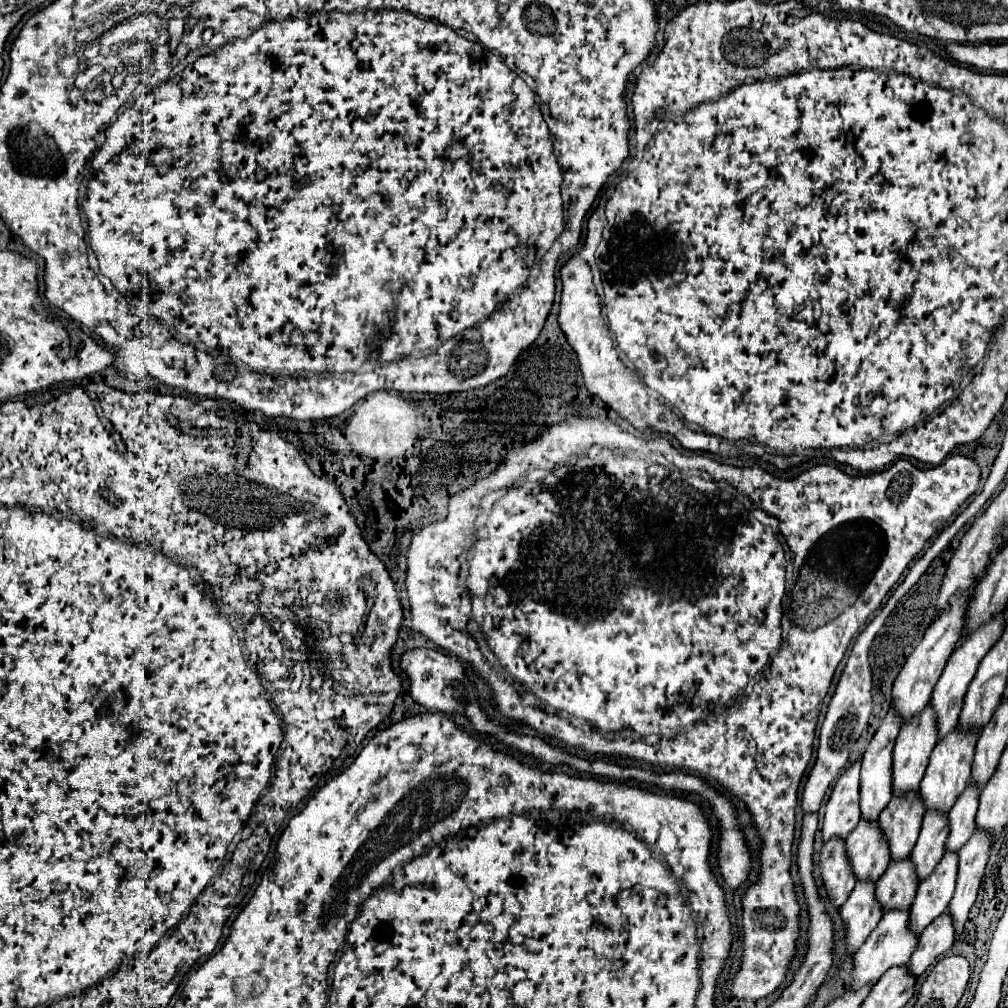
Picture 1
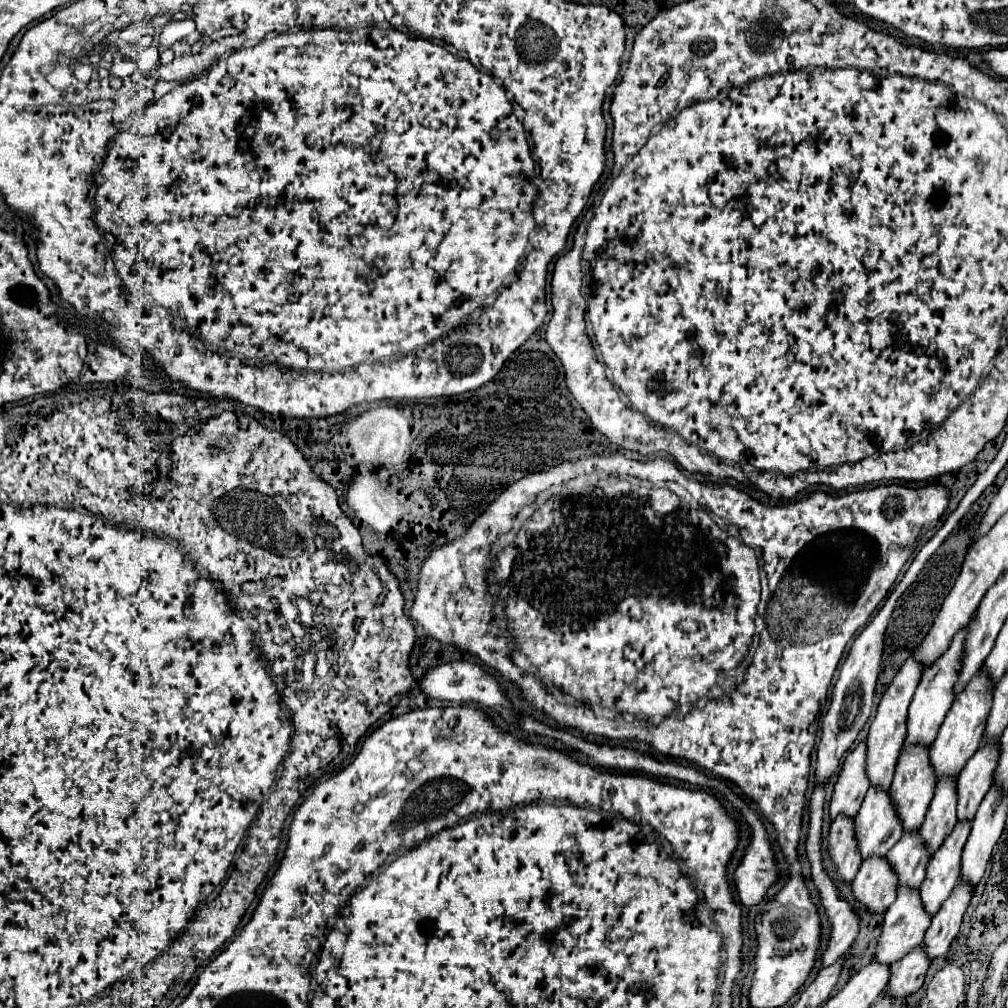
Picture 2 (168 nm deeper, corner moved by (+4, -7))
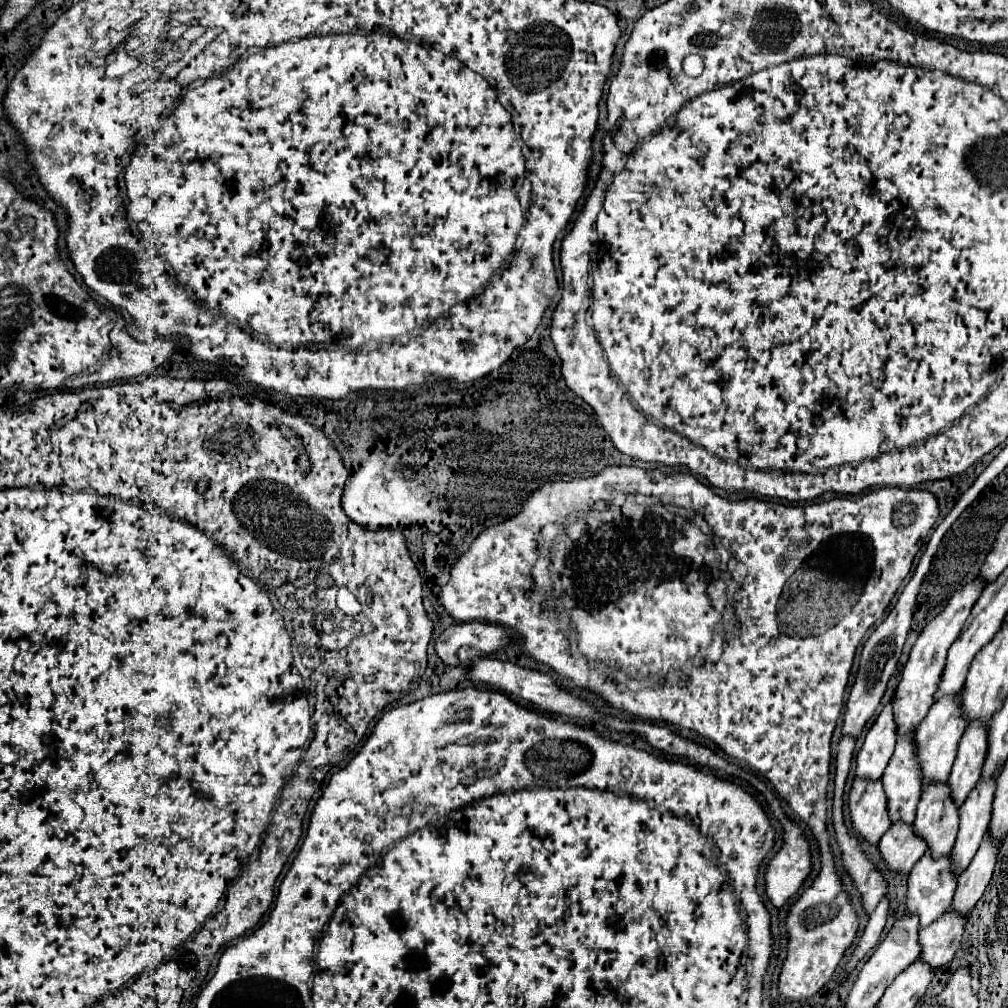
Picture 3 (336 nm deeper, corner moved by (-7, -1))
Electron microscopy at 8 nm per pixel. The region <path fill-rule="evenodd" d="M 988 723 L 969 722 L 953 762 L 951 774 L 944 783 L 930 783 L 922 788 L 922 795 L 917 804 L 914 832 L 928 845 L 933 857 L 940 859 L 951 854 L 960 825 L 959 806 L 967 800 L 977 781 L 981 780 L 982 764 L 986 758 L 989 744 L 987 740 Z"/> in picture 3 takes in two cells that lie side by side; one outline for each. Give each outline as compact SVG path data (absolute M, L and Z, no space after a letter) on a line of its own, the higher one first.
M969 722L948 778L950 796L954 804L963 805L977 781L981 780L982 764L986 758L989 744L987 740L988 723Z
M930 783L922 788L917 804L914 832L928 845L933 857L951 854L960 825L959 806L950 796L950 785Z

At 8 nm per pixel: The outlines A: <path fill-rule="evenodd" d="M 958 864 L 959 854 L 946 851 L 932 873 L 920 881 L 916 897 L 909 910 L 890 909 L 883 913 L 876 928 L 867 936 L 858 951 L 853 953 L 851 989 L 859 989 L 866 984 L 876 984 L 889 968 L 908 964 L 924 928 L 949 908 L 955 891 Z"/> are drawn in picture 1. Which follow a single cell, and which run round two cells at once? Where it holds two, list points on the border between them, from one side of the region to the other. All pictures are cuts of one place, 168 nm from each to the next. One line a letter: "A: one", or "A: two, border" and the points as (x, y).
A: two, border (910, 909), (908, 926), (919, 934)

